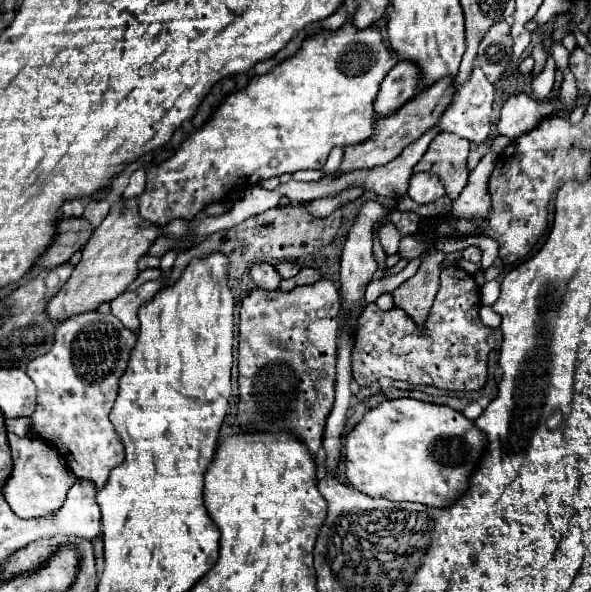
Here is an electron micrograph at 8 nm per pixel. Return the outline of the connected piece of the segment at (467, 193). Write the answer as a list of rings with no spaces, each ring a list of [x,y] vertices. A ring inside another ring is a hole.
[[[486,153],[478,167],[470,171],[468,185],[460,193],[460,197],[452,205],[452,217],[460,219],[482,219],[490,211],[490,193],[488,193],[488,179],[494,169],[496,153]]]

